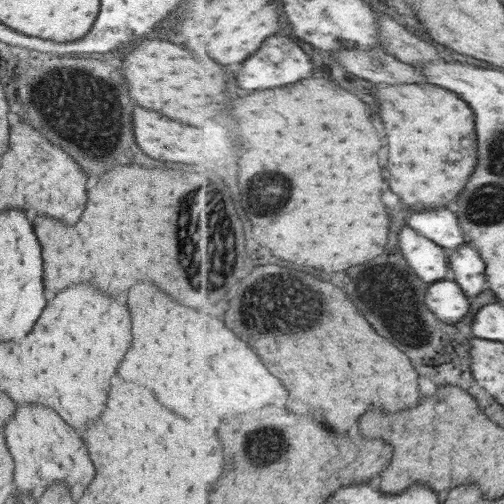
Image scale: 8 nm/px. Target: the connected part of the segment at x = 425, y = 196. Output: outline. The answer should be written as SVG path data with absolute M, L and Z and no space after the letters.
M400 84L396 88L382 88L378 92L380 100L380 116L384 120L388 132L390 154L390 172L392 172L392 188L398 192L406 204L414 206L416 211L432 210L440 206L448 206L454 202L460 192L466 188L470 176L478 166L478 132L476 132L476 111L471 103L463 100L460 94L441 86L424 84Z

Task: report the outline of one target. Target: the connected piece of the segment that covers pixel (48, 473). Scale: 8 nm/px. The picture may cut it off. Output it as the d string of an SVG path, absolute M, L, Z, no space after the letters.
M20 406L16 416L6 424L6 444L16 464L14 482L22 492L32 492L38 486L46 488L56 480L68 480L70 486L82 484L86 488L96 476L86 446L76 430L46 406Z

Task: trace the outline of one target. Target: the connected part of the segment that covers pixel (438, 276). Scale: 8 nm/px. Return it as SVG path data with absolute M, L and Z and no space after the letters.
M415 228L402 230L400 246L404 246L410 266L426 282L450 279L454 275L449 261L450 250L420 234Z

